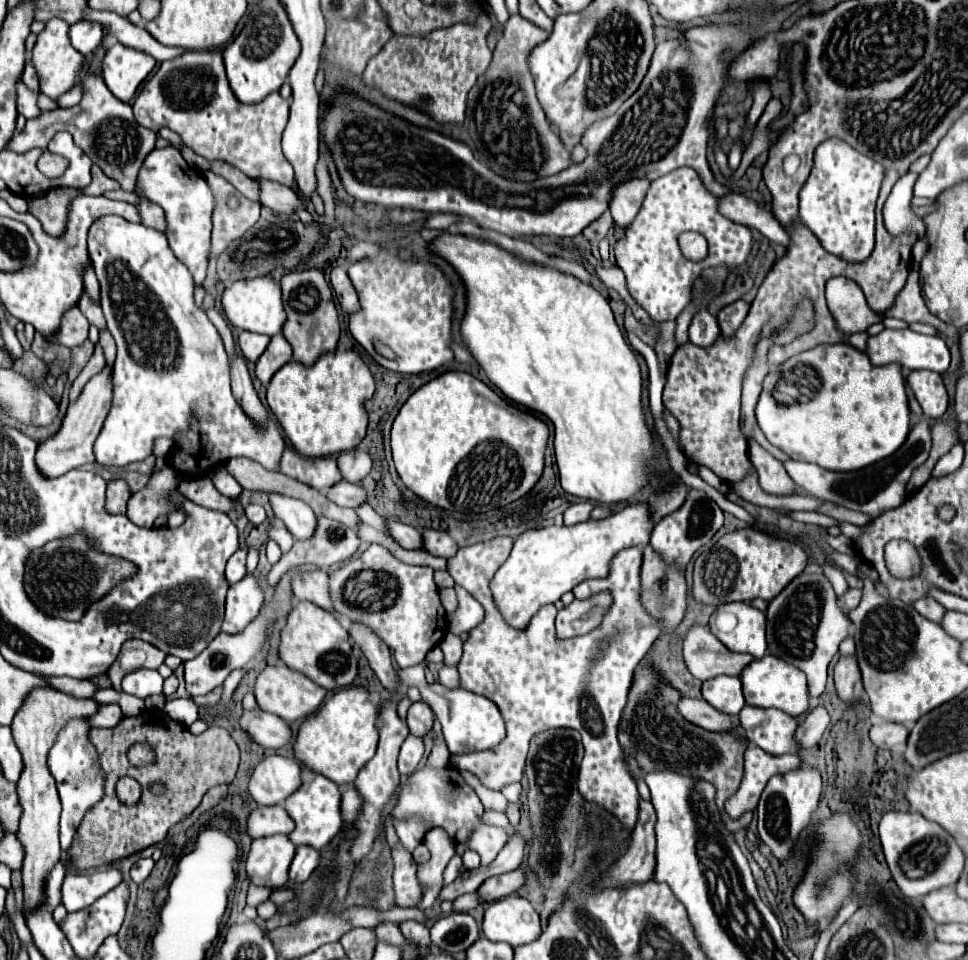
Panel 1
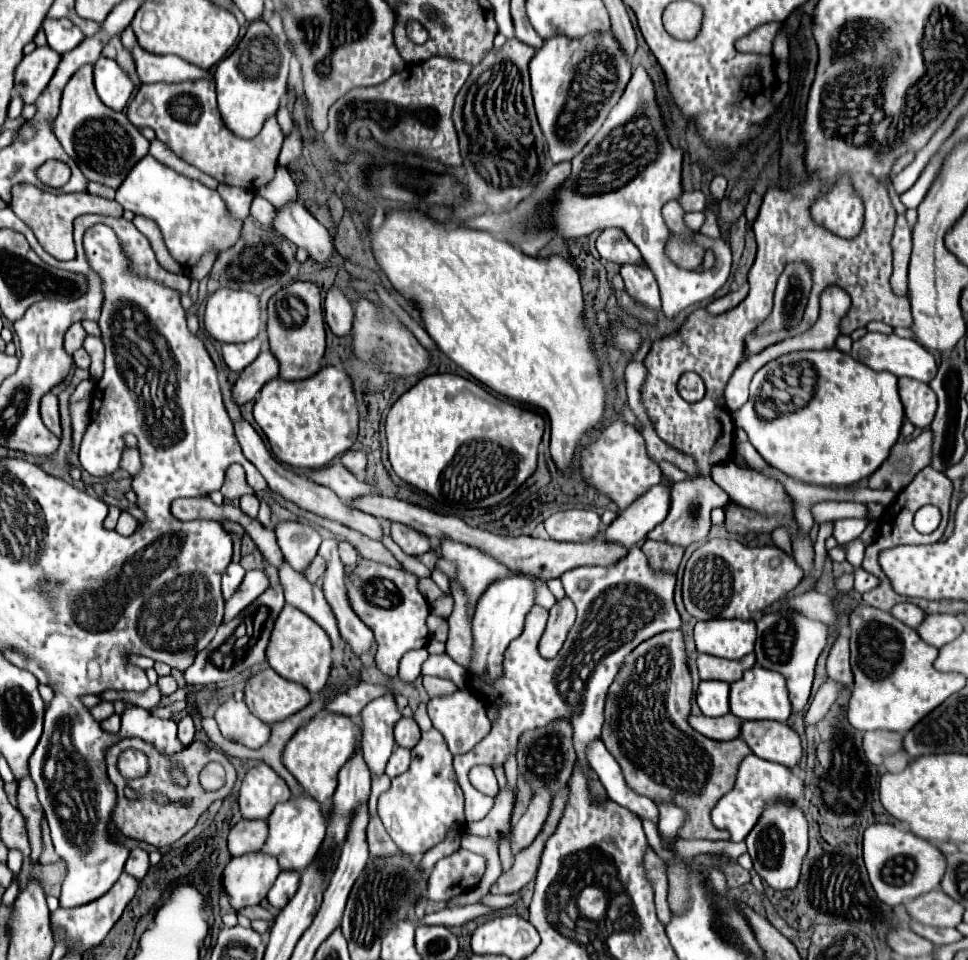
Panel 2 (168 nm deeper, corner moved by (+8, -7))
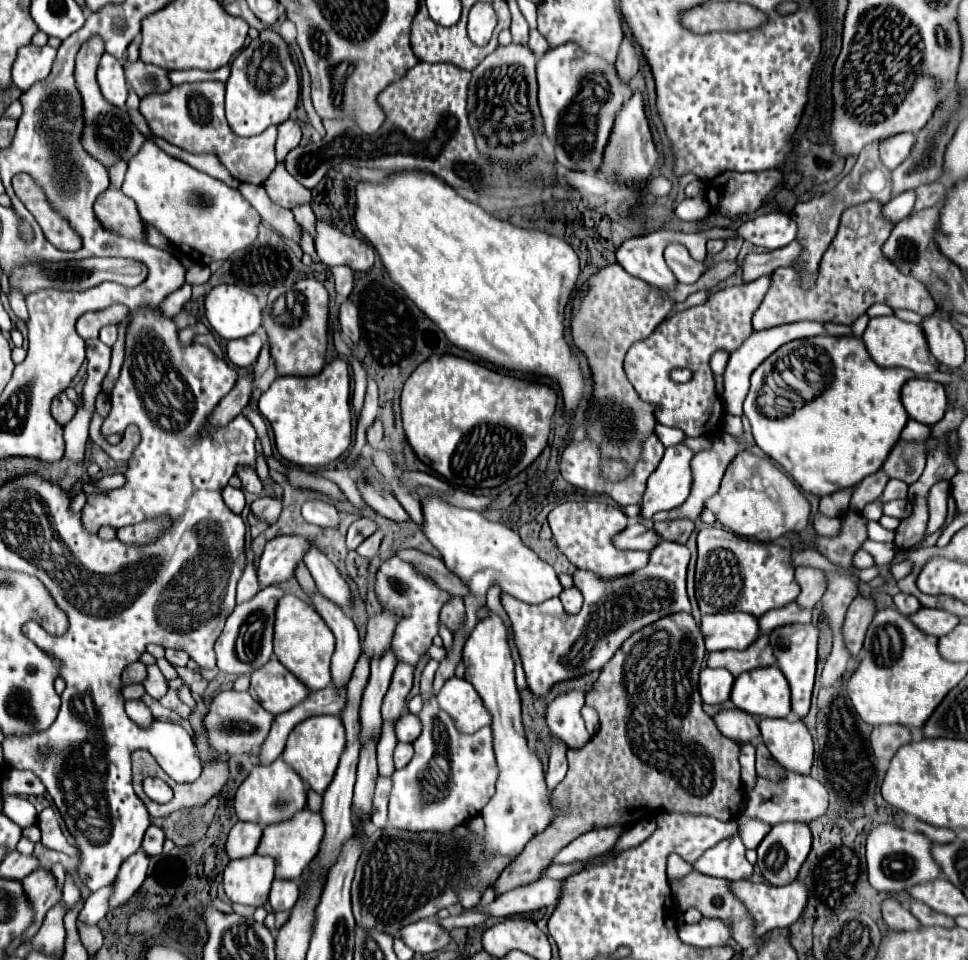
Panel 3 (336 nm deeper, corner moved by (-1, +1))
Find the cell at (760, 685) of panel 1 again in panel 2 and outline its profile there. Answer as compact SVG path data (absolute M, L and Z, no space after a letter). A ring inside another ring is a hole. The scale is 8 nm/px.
M752 667L752 671L746 671L744 677L730 685L730 713L740 717L742 721L760 721L760 719L772 719L772 721L788 721L792 713L792 705L788 699L786 681L780 673Z

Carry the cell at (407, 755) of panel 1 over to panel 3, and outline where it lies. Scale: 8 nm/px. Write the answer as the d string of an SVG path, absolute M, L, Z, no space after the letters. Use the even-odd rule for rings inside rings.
M397 743L395 747L395 769L405 767L413 759L413 745L411 743Z

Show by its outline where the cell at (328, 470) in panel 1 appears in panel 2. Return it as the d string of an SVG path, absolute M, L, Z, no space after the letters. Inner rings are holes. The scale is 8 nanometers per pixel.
M334 463L328 465L324 469L316 469L316 471L306 471L306 477L332 489L340 499L344 499L346 503L352 503L358 497L370 495L370 493L378 493L376 487L372 487L366 479L352 475L342 463Z

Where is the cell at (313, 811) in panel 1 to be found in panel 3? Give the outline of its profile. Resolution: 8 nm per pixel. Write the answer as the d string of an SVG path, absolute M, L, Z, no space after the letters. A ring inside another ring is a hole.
M301 809L297 811L291 819L267 825L263 829L261 843L257 847L259 855L269 855L277 863L277 877L279 879L293 879L297 881L301 877L301 871L309 865L313 855L317 855L317 847L321 845L323 839L323 819L321 813L315 813L311 809Z

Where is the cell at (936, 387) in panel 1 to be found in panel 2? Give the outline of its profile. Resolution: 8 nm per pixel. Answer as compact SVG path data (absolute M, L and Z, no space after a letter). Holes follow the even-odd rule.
M908 377L898 379L898 393L904 405L904 415L914 427L928 427L936 413L936 395L926 383Z

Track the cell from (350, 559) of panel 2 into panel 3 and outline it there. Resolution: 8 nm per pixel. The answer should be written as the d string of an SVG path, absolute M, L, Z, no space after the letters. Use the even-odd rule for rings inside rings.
M381 531L373 533L371 537L367 537L367 539L357 547L357 553L359 553L359 555L363 555L363 557L367 557L367 559L371 559L371 557L375 555L375 551L377 551L379 543L381 543L381 537L383 537L383 533L381 533Z

